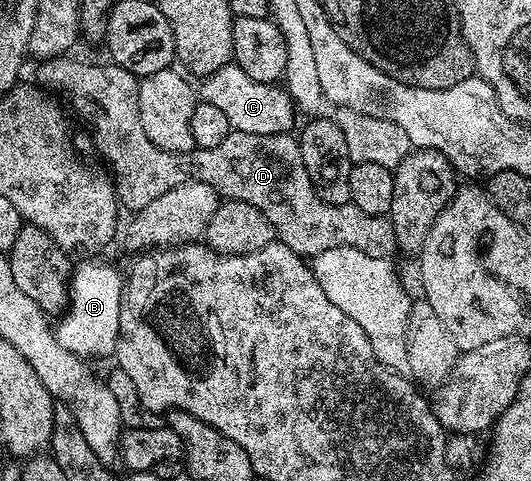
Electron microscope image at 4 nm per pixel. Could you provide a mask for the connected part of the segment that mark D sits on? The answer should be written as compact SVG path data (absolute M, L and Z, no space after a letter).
M66 55L63 57L52 57L49 61L42 61L36 67L37 78L35 78L38 86L44 87L46 90L53 91L53 88L66 89L69 92L69 101L73 104L73 109L82 117L83 120L89 121L89 129L93 132L93 145L101 152L103 160L109 164L108 172L111 174L113 184L117 191L118 202L122 206L125 205L129 211L136 211L147 207L147 203L151 203L151 199L159 199L159 195L163 195L167 191L171 191L171 187L175 187L182 181L202 181L211 186L214 191L222 198L231 201L242 201L243 203L251 203L251 207L259 207L259 211L263 211L263 215L267 215L267 219L271 223L276 240L283 242L287 247L291 247L291 251L295 251L300 257L312 259L319 256L323 251L331 251L335 247L355 247L355 251L363 251L363 255L375 255L376 257L392 258L398 252L397 240L395 239L395 231L390 223L388 216L376 217L375 215L367 215L367 211L359 211L359 207L355 207L352 203L347 205L328 205L323 203L323 199L319 199L317 194L313 192L313 184L307 175L307 167L303 167L303 159L301 158L301 147L296 136L289 133L276 133L275 135L251 135L250 133L238 133L231 131L227 135L227 139L223 139L223 143L218 143L216 147L210 149L193 148L189 153L172 153L171 151L163 151L163 147L155 147L155 143L151 143L151 139L147 139L147 134L143 132L143 123L139 123L139 87L141 82L139 78L131 71L127 71L123 67L112 63L106 65L84 65L81 61L72 61L72 56Z

